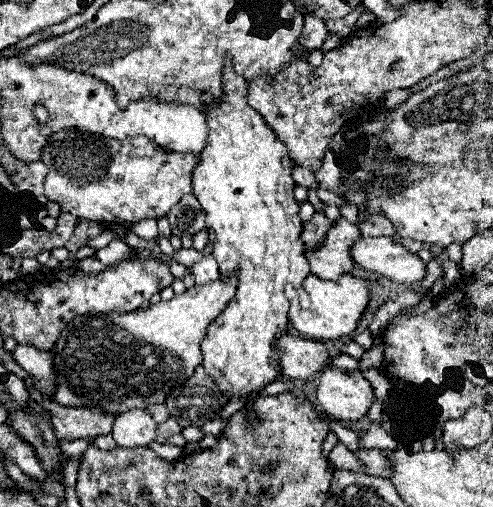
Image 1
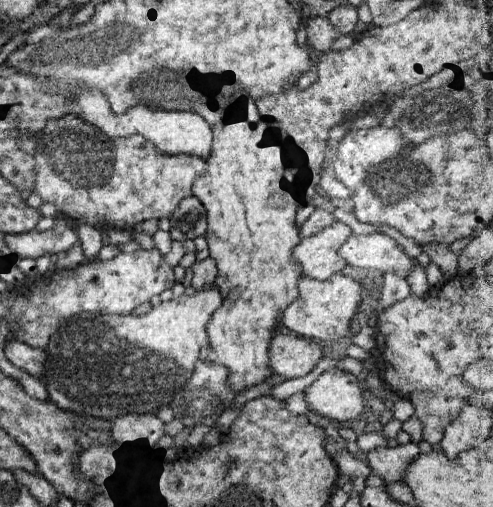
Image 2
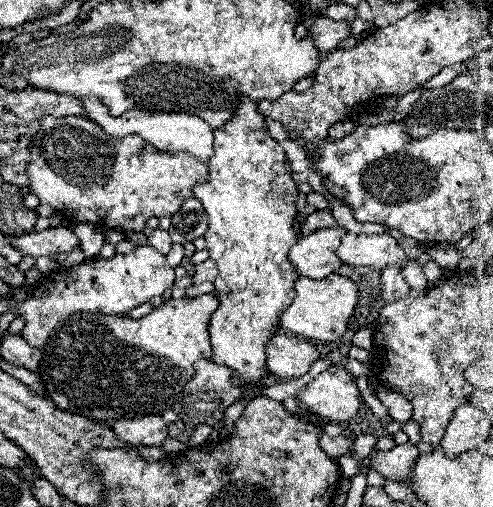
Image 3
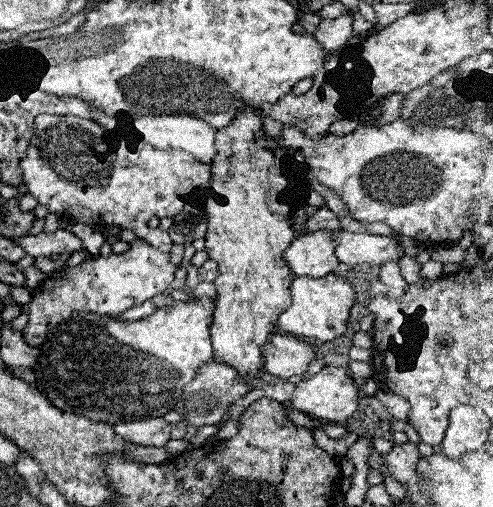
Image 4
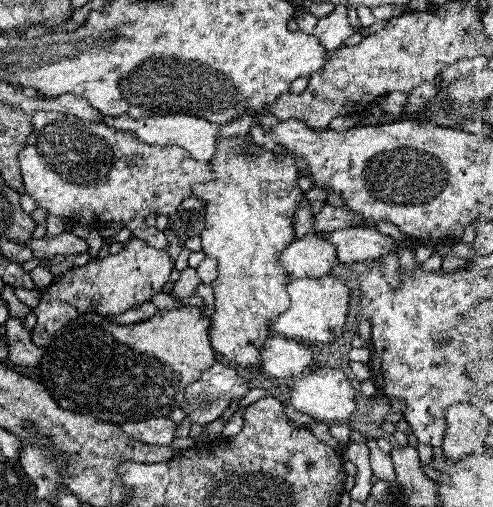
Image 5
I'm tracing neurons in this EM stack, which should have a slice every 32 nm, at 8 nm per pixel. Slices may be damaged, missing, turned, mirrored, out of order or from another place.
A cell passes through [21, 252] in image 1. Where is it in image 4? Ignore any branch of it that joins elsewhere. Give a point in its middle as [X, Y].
[62, 241]

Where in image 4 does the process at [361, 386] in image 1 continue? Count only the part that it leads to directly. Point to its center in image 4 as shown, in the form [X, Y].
[332, 396]

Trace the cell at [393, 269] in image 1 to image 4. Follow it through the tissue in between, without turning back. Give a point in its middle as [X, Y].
[356, 249]

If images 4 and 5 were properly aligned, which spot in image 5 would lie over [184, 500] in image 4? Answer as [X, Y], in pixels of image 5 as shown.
[188, 497]

